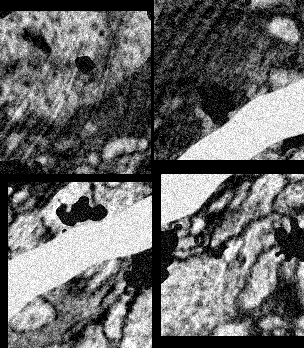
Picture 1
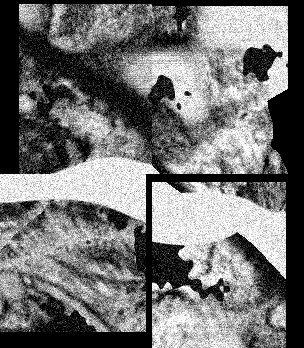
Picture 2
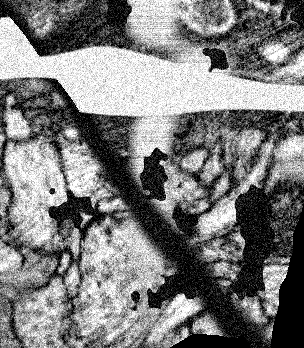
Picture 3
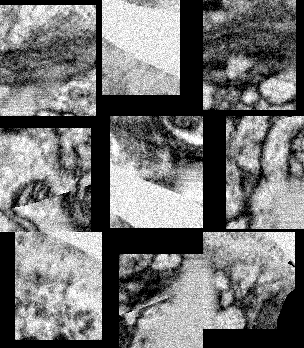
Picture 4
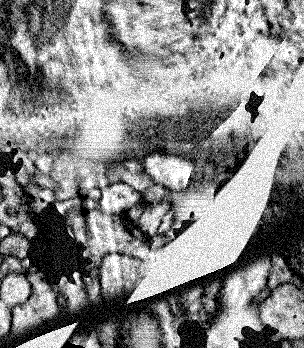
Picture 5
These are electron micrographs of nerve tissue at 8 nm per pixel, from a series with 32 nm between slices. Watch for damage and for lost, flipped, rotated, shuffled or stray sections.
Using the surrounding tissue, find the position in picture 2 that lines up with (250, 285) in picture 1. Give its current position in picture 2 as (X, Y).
(92, 320)

